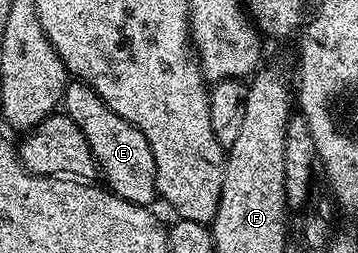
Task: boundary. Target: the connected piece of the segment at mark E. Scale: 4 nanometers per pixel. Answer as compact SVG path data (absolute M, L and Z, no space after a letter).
M71 79L62 94L61 107L65 115L80 126L84 138L88 138L88 146L94 155L94 162L99 173L106 175L105 183L109 191L115 192L129 204L143 206L153 205L158 196L156 186L156 162L152 158L152 146L132 122L120 118L116 110L112 110L92 90L92 86L84 80Z

